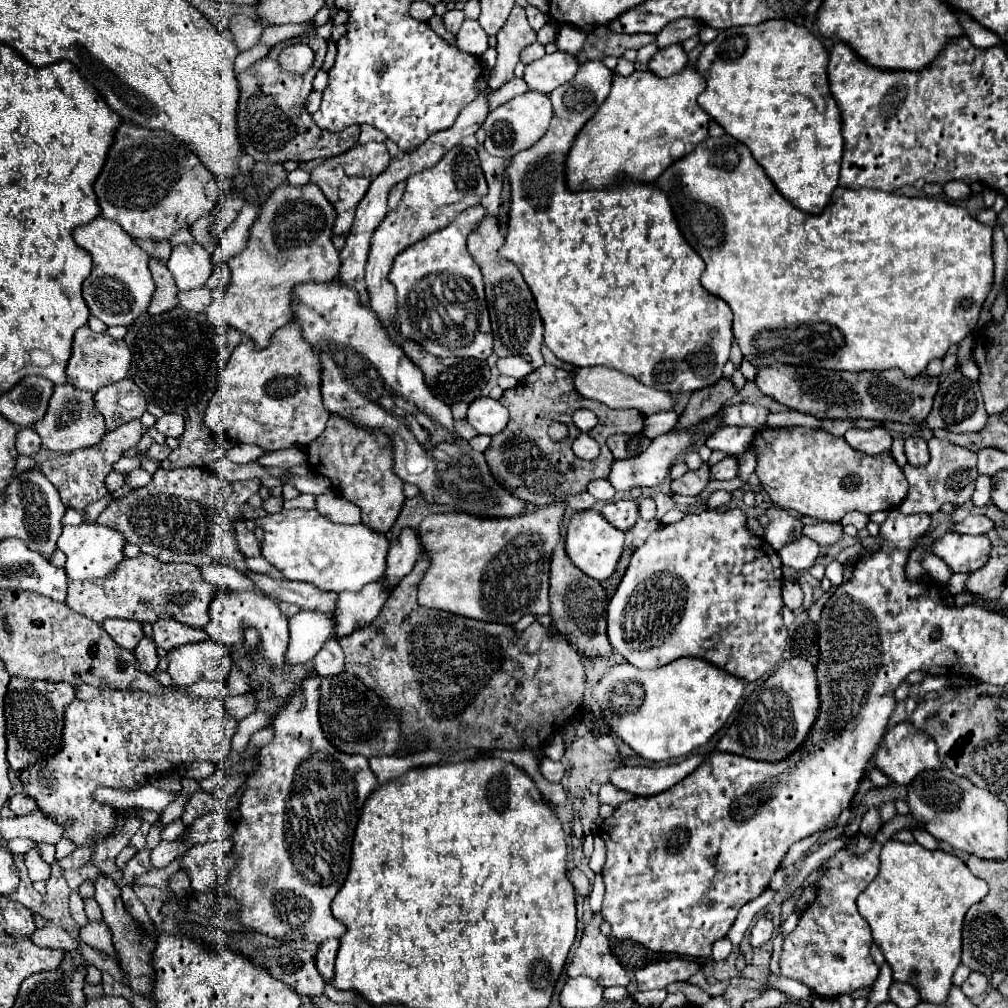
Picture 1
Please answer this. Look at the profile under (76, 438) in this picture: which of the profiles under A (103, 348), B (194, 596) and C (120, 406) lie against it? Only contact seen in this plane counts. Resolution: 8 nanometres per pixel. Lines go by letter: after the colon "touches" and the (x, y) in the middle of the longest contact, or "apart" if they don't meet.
A: touches (79, 388)
B: apart
C: touches (99, 413)

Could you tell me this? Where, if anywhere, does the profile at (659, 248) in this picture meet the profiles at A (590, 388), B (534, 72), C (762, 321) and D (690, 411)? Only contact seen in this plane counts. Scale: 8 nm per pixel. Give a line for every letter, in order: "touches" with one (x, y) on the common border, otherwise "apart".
A: touches (626, 375)
B: touches (565, 82)
C: touches (700, 256)
D: touches (708, 386)

